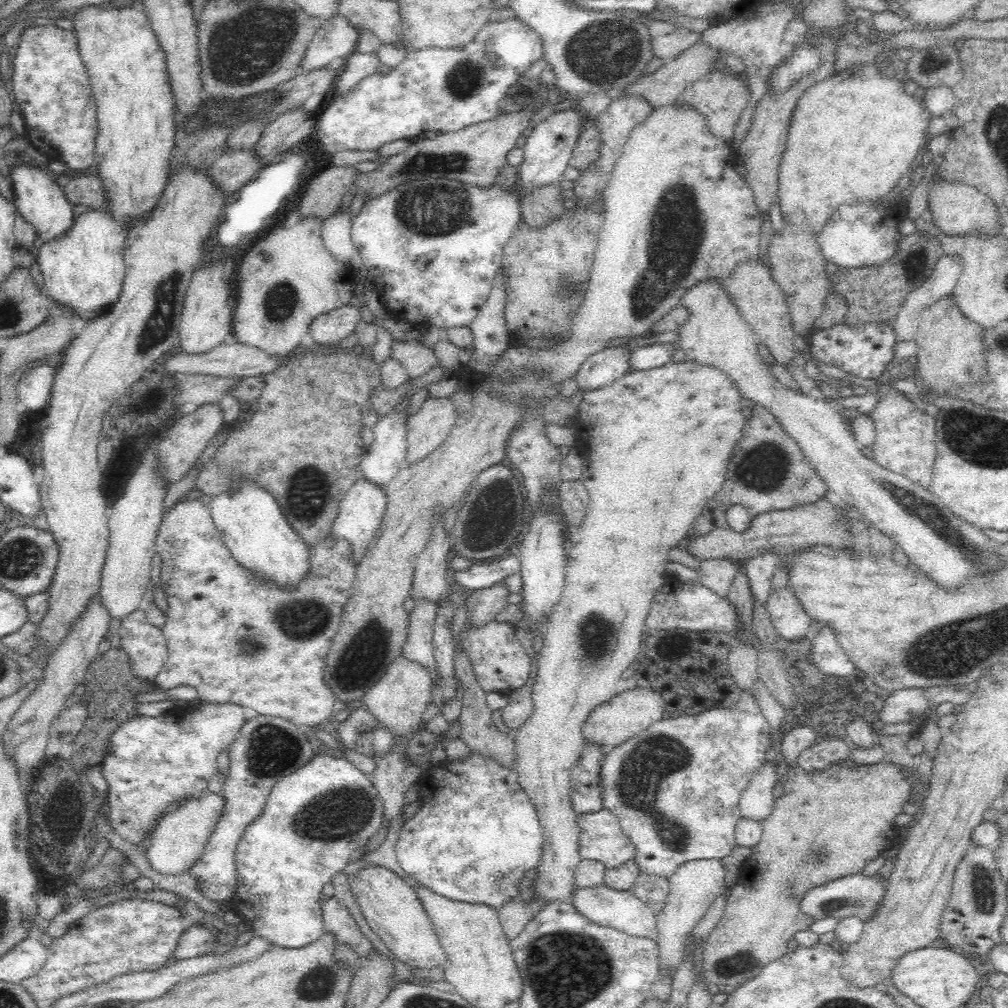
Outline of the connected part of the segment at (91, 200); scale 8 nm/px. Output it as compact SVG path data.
M96 176L64 179L61 191L72 205L86 205L96 210L107 210L107 197L102 180Z

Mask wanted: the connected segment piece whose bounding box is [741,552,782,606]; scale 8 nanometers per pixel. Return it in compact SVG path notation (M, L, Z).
M762 552L741 564L750 583L752 598L762 606L767 606L771 578L781 562L781 556L777 552Z

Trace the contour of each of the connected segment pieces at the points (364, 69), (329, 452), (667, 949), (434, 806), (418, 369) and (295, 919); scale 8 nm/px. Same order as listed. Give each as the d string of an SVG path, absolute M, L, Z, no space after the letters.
M355 50L343 62L342 72L340 72L338 80L334 84L335 96L346 94L360 80L376 73L379 63L380 61L376 54L364 54Z
M298 345L289 352L291 359L288 359L283 365L275 368L272 372L261 375L265 384L262 389L262 393L257 398L258 409L249 419L236 420L231 425L230 429L234 432L230 433L222 446L216 450L216 456L211 458L206 463L202 470L197 474L194 487L201 490L203 494L208 496L216 496L220 492L226 492L230 490L230 478L233 476L247 476L251 478L252 482L259 484L264 490L267 490L279 504L280 510L287 520L287 523L298 533L298 536L304 540L304 542L310 547L314 544L318 544L320 540L324 540L326 536L331 534L331 526L334 524L334 520L339 513L339 506L341 500L344 498L346 492L350 490L350 487L356 482L359 475L358 464L361 459L361 455L366 451L362 437L360 437L360 430L364 427L362 418L364 414L373 410L372 403L370 403L370 394L374 388L382 388L382 375L380 375L380 365L374 362L371 357L364 355L356 355L354 352L348 353L348 351L338 351L338 349L328 349L324 345Z
M721 859L692 860L678 866L669 879L668 898L662 912L656 913L659 938L659 972L657 980L646 994L648 998L656 997L660 1001L668 1001L673 983L673 974L684 960L684 943L689 933L693 932L696 924L714 899L723 892L724 865Z
M470 751L459 761L448 761L446 758L446 760L436 765L432 764L421 774L420 779L415 784L412 797L416 798L416 796L421 800L420 810L408 820L401 822L400 834L395 846L398 862L402 869L404 869L404 872L406 872L410 883L422 885L432 890L432 892L452 900L462 901L463 903L485 904L496 909L504 906L510 900L520 898L518 888L520 888L522 878L526 876L526 872L536 869L540 858L542 858L542 825L540 825L540 819L538 818L538 813L536 813L534 803L530 801L530 797L526 795L522 786L518 784L514 771L502 766L500 763L494 761L494 759L478 753L478 751Z
M392 340L390 356L402 363L410 379L426 374L438 364L432 348L417 341Z
M314 755L272 788L260 816L242 833L235 852L238 884L232 908L243 916L254 935L273 945L297 949L316 942L325 933L318 902L322 888L349 863L350 854L378 832L382 822L383 804L368 776L342 757Z

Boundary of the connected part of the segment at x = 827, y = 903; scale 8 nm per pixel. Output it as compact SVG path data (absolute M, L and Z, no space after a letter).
M856 872L856 874L843 876L822 886L811 888L802 897L799 909L815 920L822 920L827 916L833 916L837 919L858 916L865 924L868 919L874 916L877 906L881 904L883 892L888 883L888 878L880 880L877 874L864 876L861 872Z

